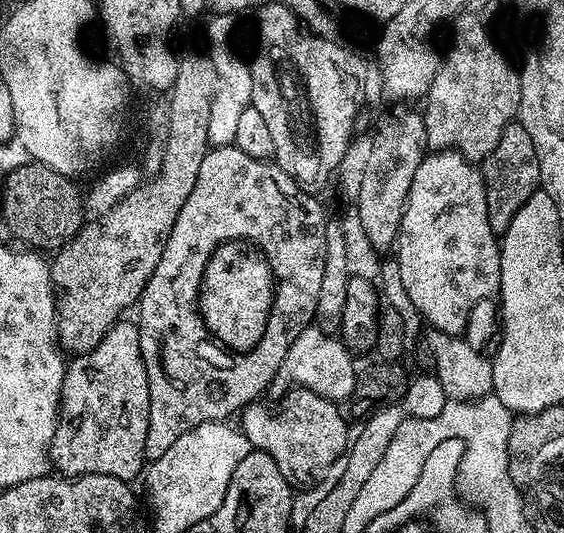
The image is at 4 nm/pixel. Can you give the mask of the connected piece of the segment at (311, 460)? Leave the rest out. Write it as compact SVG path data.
M293 387L284 394L281 405L261 405L254 403L240 414L240 428L250 441L252 448L259 453L271 455L275 463L279 463L279 471L283 475L291 478L294 486L300 487L309 481L309 473L321 473L324 469L329 469L333 464L340 462L346 456L346 452L351 444L351 433L349 435L349 425L345 422L345 417L340 413L338 402L328 401L323 395L319 395L310 389Z

